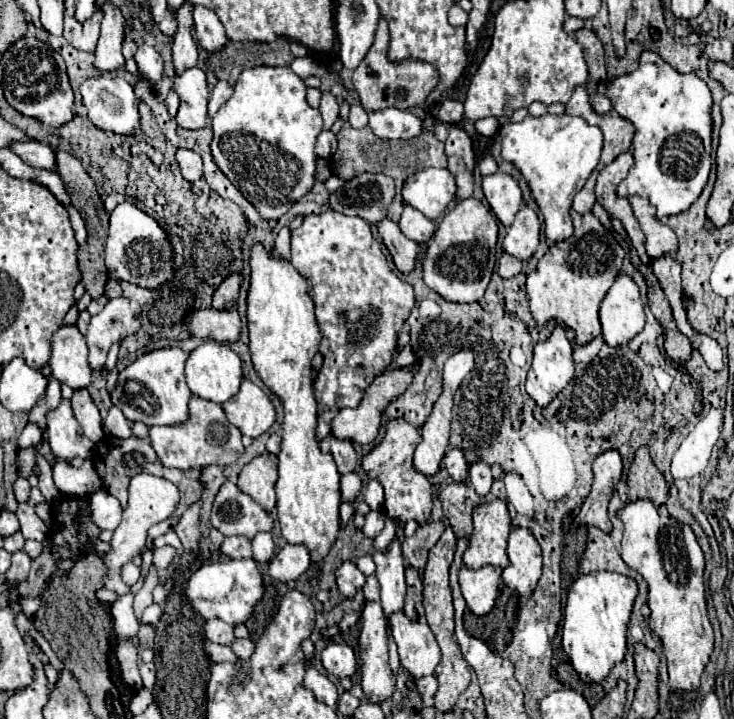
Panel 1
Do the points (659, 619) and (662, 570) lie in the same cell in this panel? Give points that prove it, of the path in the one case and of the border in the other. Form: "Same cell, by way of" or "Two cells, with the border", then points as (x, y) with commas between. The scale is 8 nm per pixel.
Same cell, by way of (659, 595)

